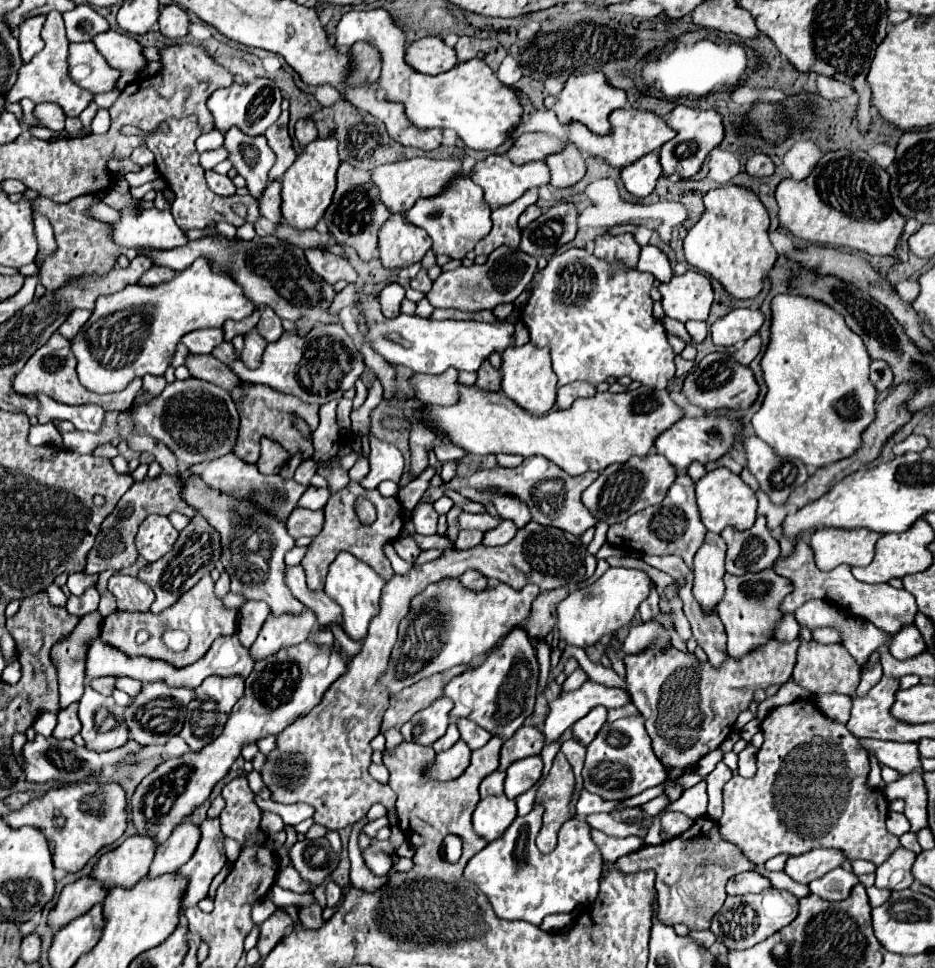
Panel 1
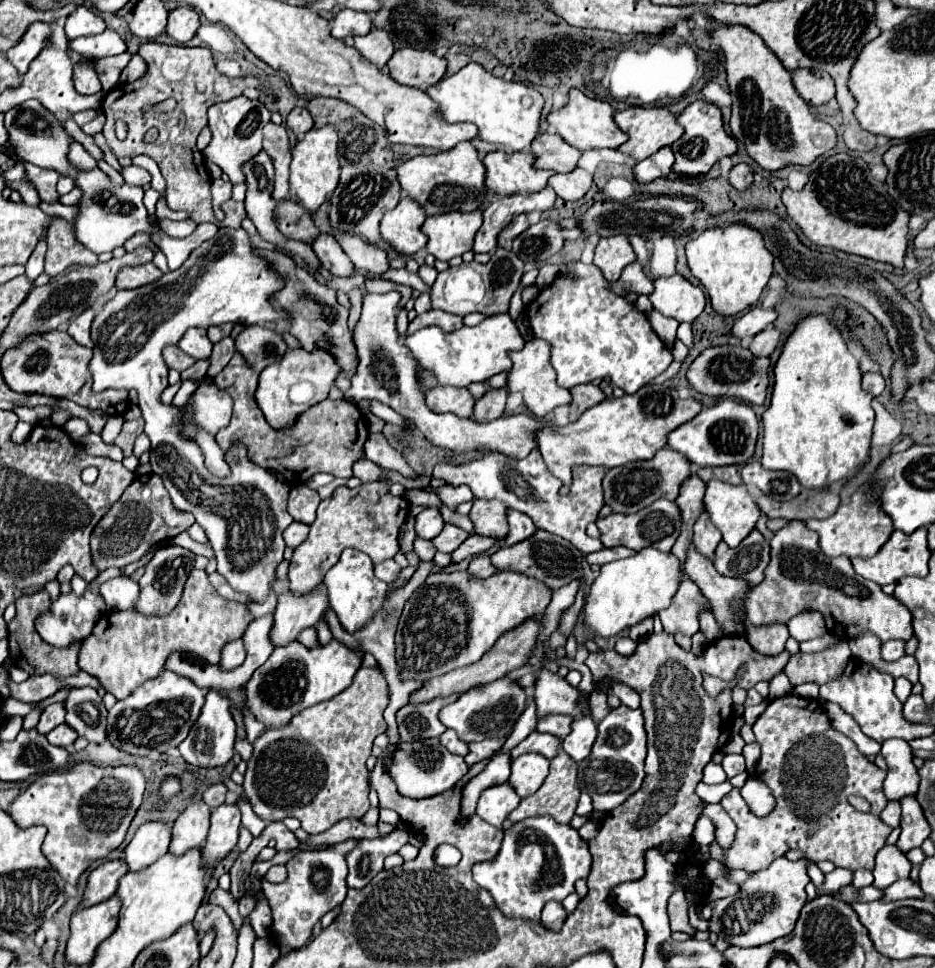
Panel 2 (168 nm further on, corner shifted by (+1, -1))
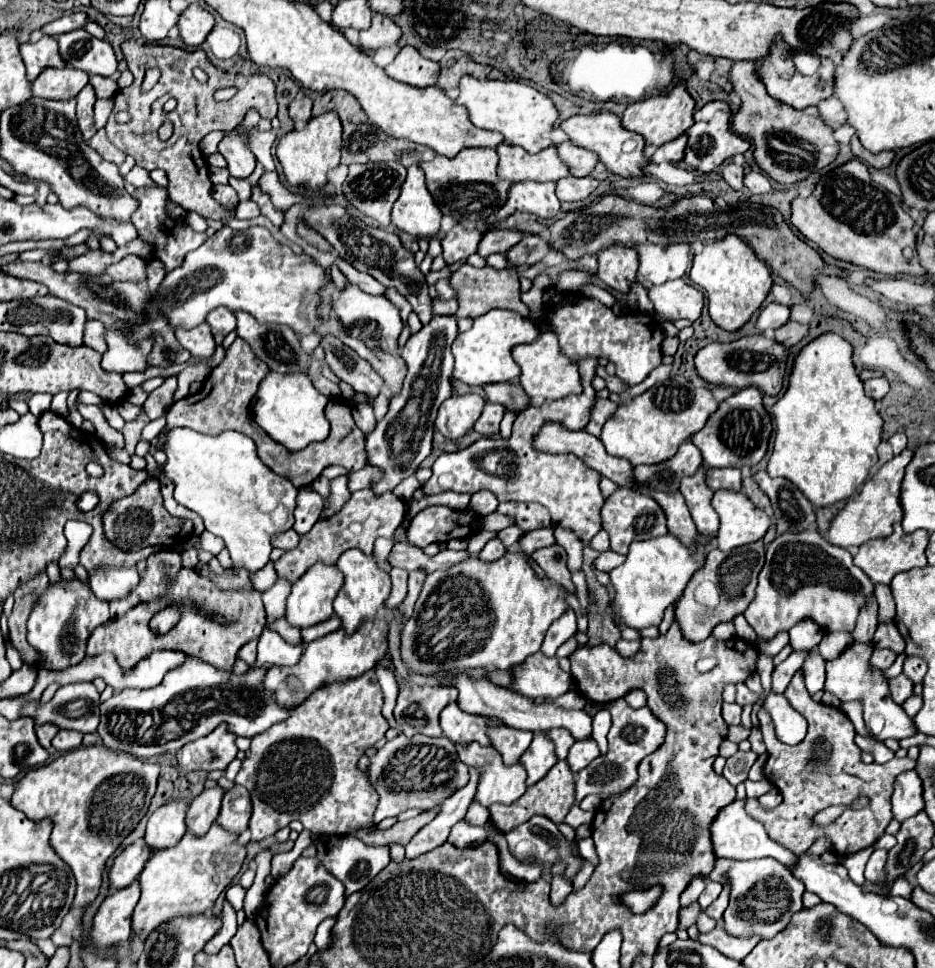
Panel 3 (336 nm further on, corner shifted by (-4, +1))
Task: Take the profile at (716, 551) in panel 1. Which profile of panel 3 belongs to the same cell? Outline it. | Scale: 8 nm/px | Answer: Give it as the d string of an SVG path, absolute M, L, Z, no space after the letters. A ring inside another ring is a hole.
M704 465L694 475L682 477L680 493L686 499L686 505L696 523L696 529L708 537L716 537L720 521L718 521L714 507L710 505L714 491L706 485L706 467Z

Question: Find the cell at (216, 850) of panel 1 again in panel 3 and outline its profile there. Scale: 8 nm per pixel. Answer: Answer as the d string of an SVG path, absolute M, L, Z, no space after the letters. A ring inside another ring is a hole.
M236 785L230 791L226 791L222 799L222 809L218 815L218 823L232 833L244 833L248 827L248 819L252 813L252 803L250 803L250 793Z

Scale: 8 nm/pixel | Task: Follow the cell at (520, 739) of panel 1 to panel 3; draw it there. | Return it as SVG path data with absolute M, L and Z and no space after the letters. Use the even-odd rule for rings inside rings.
M550 729L546 735L554 741L558 759L564 759L564 757L568 755L570 747L572 747L572 745L574 745L574 741L576 741L576 739L574 739L566 729Z

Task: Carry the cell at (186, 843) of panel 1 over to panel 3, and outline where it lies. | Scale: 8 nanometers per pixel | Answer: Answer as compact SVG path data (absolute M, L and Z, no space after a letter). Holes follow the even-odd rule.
M212 787L212 789L204 789L190 803L190 809L186 815L186 825L190 831L194 831L196 835L204 835L210 829L210 825L216 821L220 813L222 795L224 795L222 787Z

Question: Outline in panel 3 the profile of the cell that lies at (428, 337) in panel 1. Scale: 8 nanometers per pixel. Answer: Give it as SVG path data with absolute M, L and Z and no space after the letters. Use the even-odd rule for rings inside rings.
M492 309L486 315L474 319L472 329L460 333L452 345L456 359L454 379L466 385L488 385L500 381L512 381L520 375L520 367L512 361L512 347L518 343L532 343L538 337L538 325L510 309Z

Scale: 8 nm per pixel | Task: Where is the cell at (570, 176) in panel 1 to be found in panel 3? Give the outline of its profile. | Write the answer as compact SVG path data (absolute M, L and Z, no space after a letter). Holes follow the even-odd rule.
M564 177L558 181L556 185L556 193L560 197L560 201L580 201L586 199L594 189L598 187L598 181L594 177Z

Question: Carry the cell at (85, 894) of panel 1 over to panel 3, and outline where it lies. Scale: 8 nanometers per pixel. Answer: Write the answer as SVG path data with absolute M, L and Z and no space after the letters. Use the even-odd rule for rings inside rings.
M144 839L134 841L132 845L128 845L116 859L114 859L114 867L110 869L110 889L124 889L130 883L136 881L136 877L142 873L146 861L152 857L154 849L150 845L146 845Z

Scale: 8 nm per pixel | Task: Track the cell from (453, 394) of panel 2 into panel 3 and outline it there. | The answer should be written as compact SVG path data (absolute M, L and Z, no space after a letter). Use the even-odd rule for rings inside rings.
M454 395L440 405L436 429L448 439L458 439L472 429L482 409L484 399L480 395Z

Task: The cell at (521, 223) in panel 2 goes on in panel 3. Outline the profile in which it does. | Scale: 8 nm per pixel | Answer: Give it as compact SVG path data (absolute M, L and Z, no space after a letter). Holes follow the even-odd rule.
M490 229L482 235L480 245L478 245L478 255L482 255L484 259L492 253L506 253L510 247L514 247L518 241L522 239L520 231L514 229L506 229L506 231L498 231L498 229Z

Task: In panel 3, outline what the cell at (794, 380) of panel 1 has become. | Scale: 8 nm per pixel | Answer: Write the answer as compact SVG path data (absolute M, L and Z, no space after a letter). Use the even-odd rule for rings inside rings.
M826 333L818 339L814 339L810 345L806 345L800 355L796 357L794 361L794 369L792 369L792 375L790 375L790 387L788 391L784 393L782 399L778 399L772 407L772 415L774 415L774 421L776 421L776 441L774 441L774 449L772 449L772 457L768 461L768 475L770 477L784 477L784 479L790 479L804 495L806 499L816 507L830 507L838 501L844 501L844 499L850 499L858 487L866 481L872 465L878 461L878 445L880 445L880 435L882 435L882 417L878 415L878 411L874 409L874 401L870 401L870 397L864 395L864 389L862 389L862 381L858 379L856 371L854 371L854 365L852 365L852 345L848 341L844 341L840 335L834 335L834 333Z

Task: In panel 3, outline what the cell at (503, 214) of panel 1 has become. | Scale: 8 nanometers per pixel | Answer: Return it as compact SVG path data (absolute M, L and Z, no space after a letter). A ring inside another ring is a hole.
M538 181L514 183L510 187L508 201L496 213L496 219L506 219L516 211L552 219L560 211L560 201L554 191L556 191L556 183L538 183Z

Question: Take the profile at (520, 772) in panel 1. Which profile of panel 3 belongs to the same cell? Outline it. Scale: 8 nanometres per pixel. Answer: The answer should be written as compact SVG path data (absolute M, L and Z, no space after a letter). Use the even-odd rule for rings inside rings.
M536 733L530 747L520 757L520 763L528 771L526 785L530 787L530 785L538 783L548 773L548 769L554 767L556 761L558 759L556 759L556 753L554 753L554 743L544 733Z

